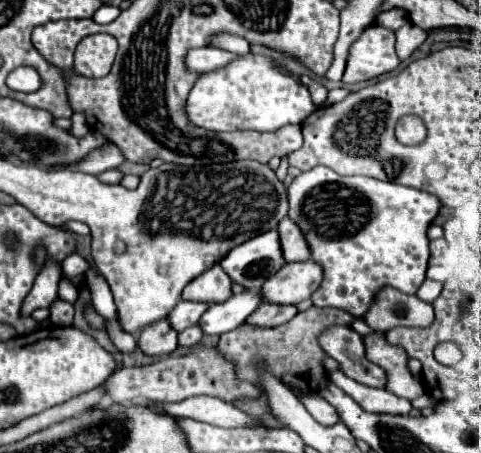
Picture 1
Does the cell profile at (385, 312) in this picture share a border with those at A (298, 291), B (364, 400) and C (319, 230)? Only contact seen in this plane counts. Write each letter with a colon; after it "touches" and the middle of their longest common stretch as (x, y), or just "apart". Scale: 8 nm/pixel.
A: apart
B: apart
C: touches (381, 289)

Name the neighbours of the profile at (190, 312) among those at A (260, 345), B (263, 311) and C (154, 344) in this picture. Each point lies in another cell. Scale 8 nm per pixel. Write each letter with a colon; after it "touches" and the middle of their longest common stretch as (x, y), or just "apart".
A: apart
B: apart
C: touches (172, 325)

